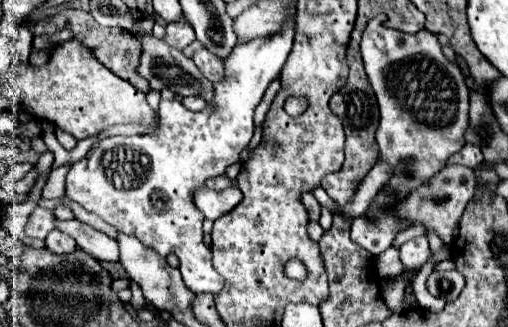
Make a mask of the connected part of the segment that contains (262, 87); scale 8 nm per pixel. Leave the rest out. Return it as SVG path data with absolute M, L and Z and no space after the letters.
M291 16L283 26L281 34L271 38L251 40L245 46L237 46L233 54L225 60L223 80L213 84L213 100L201 112L191 112L183 108L179 100L161 100L159 104L159 130L153 136L109 136L95 144L85 158L75 162L67 174L67 198L81 204L87 212L97 214L115 230L135 236L143 246L153 248L159 254L175 254L183 270L183 282L193 292L219 292L223 288L223 278L213 270L211 250L203 242L203 214L195 208L191 196L207 178L219 176L227 166L239 160L239 154L245 150L253 138L253 112L259 106L267 86L279 78L279 72L291 52L295 18Z

